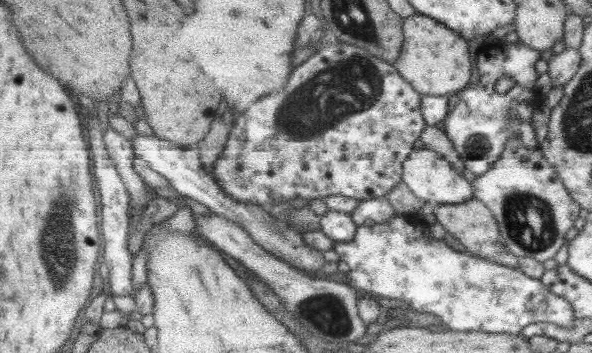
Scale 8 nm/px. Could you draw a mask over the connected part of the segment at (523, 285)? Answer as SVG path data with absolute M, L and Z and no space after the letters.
M394 215L384 224L357 226L356 234L348 242L335 242L333 249L340 260L350 267L350 286L367 294L404 300L414 312L429 312L441 319L449 330L464 332L488 332L518 336L521 330L534 322L552 322L562 328L575 327L575 310L563 297L550 292L541 279L526 276L517 267L504 266L474 254L456 252L444 239L431 237L428 226L412 224L408 216Z

